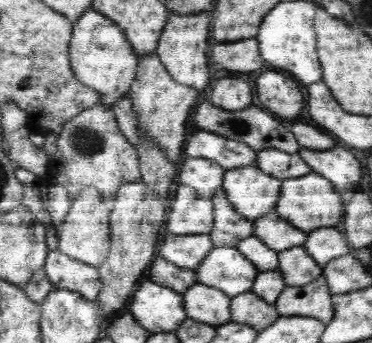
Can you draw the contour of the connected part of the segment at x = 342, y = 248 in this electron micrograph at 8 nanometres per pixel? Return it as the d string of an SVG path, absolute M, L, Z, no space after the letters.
M322 228L308 232L308 238L304 248L320 266L326 266L327 262L334 258L342 257L352 252L348 248L348 239L338 228Z

